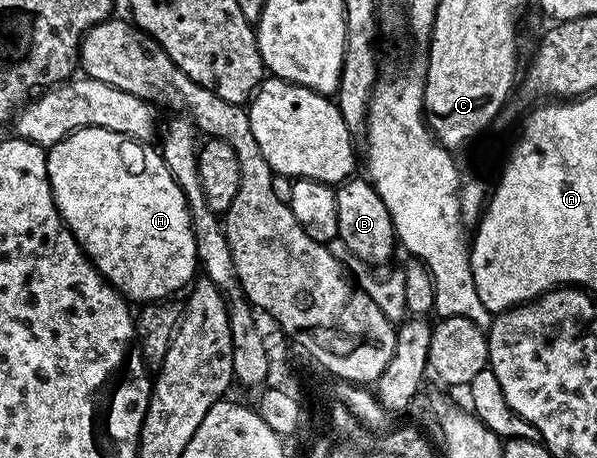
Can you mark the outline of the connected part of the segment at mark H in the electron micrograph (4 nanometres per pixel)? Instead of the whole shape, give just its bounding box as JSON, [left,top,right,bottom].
[47,128,200,302]

